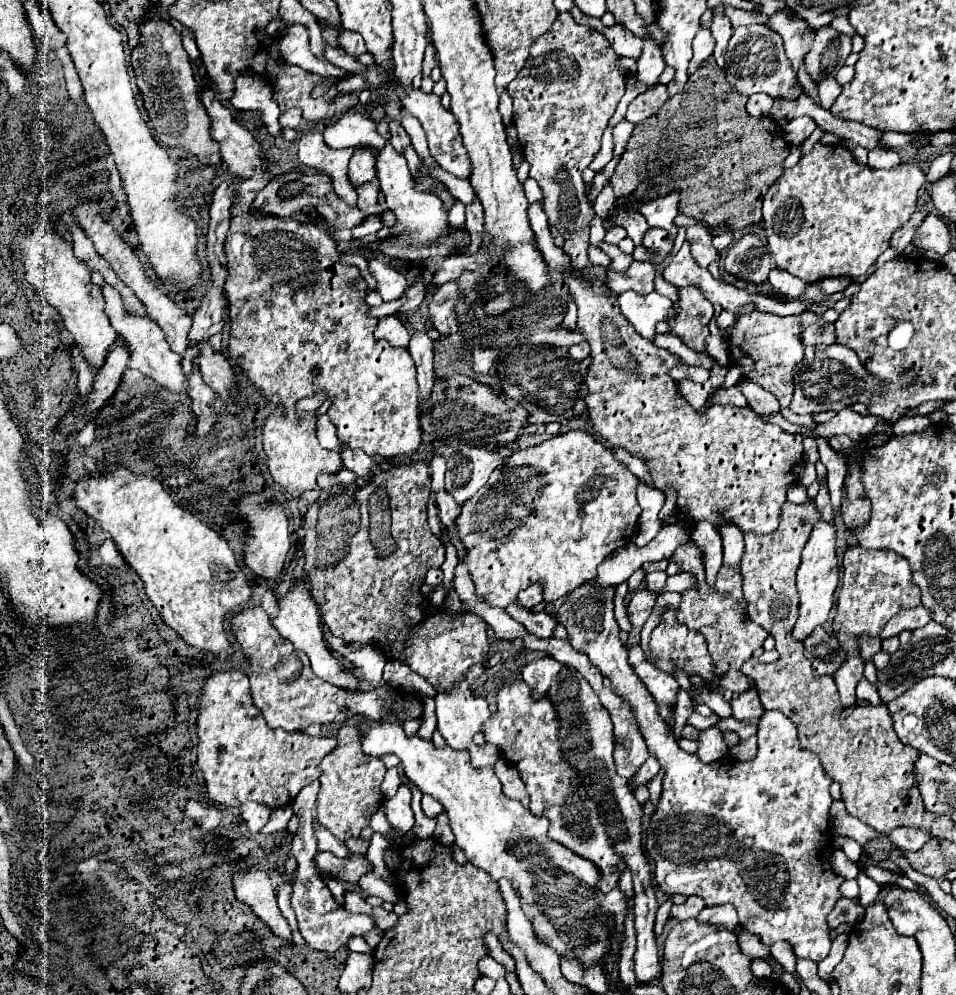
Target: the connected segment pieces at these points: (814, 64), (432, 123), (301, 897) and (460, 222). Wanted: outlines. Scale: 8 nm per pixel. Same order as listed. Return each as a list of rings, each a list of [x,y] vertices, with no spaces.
[[[821,27],[815,31],[813,45],[805,55],[805,67],[809,75],[819,83],[835,75],[833,67],[843,67],[851,55],[851,37],[837,33],[833,27]]]
[[[405,89],[405,93],[401,93],[401,103],[405,105],[407,111],[411,111],[423,125],[425,133],[427,133],[427,143],[429,143],[429,151],[431,157],[451,175],[459,177],[459,179],[469,179],[471,173],[471,161],[467,155],[467,149],[461,143],[461,133],[459,133],[459,125],[453,117],[451,111],[443,109],[441,105],[441,97],[433,95],[433,93],[423,93],[421,89]]]
[[[313,781],[311,785],[303,787],[301,793],[295,797],[293,811],[299,819],[299,831],[293,837],[293,845],[291,845],[291,853],[297,859],[299,867],[297,867],[297,879],[293,883],[293,897],[291,897],[291,907],[297,913],[297,923],[299,923],[299,931],[303,935],[303,939],[307,941],[307,945],[311,949],[317,951],[329,951],[335,953],[341,947],[347,945],[347,941],[355,935],[363,935],[369,929],[373,929],[373,921],[371,919],[363,919],[363,915],[355,915],[345,911],[333,897],[333,893],[329,891],[329,887],[323,883],[321,873],[317,869],[317,865],[313,865],[313,857],[319,853],[317,847],[317,839],[313,835],[313,813],[315,813],[315,801],[317,801],[317,793],[319,793],[319,781]]]
[[[459,200],[455,202],[453,207],[448,212],[447,220],[448,222],[451,222],[449,225],[452,227],[466,229],[465,206]]]

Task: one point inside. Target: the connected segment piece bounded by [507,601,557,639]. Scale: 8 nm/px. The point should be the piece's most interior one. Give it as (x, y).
(541, 624)

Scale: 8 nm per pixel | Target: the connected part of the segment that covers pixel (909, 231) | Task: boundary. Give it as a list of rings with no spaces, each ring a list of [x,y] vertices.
[[[915,211],[913,213],[913,217],[901,227],[901,229],[897,229],[897,233],[893,235],[893,239],[891,239],[891,247],[895,247],[895,249],[899,249],[899,251],[903,251],[909,243],[911,243],[911,239],[913,239],[913,233],[917,231],[917,225],[921,225],[921,221],[925,221],[925,217],[927,217],[929,213],[921,213],[921,211]]]

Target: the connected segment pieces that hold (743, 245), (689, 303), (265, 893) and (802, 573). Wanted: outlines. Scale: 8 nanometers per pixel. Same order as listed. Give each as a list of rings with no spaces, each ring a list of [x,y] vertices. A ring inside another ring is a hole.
[[[757,235],[741,237],[725,255],[725,271],[749,283],[765,283],[771,269],[771,253]]]
[[[697,287],[679,289],[679,303],[681,303],[679,315],[675,319],[669,319],[671,335],[677,335],[693,351],[703,353],[705,339],[709,335],[707,325],[715,309]]]
[[[245,865],[243,873],[233,875],[233,887],[235,887],[237,899],[241,903],[245,903],[249,909],[253,909],[253,913],[277,937],[281,937],[287,943],[293,943],[291,927],[277,907],[277,893],[265,871],[257,871],[257,869],[251,869],[249,865]]]
[[[819,519],[803,549],[801,565],[797,569],[797,589],[799,589],[801,605],[799,605],[799,619],[793,629],[793,637],[799,641],[803,641],[817,625],[823,625],[833,607],[833,593],[839,585],[839,569],[837,569],[837,553],[835,553],[837,535],[835,533],[837,533],[837,529],[833,523]]]

